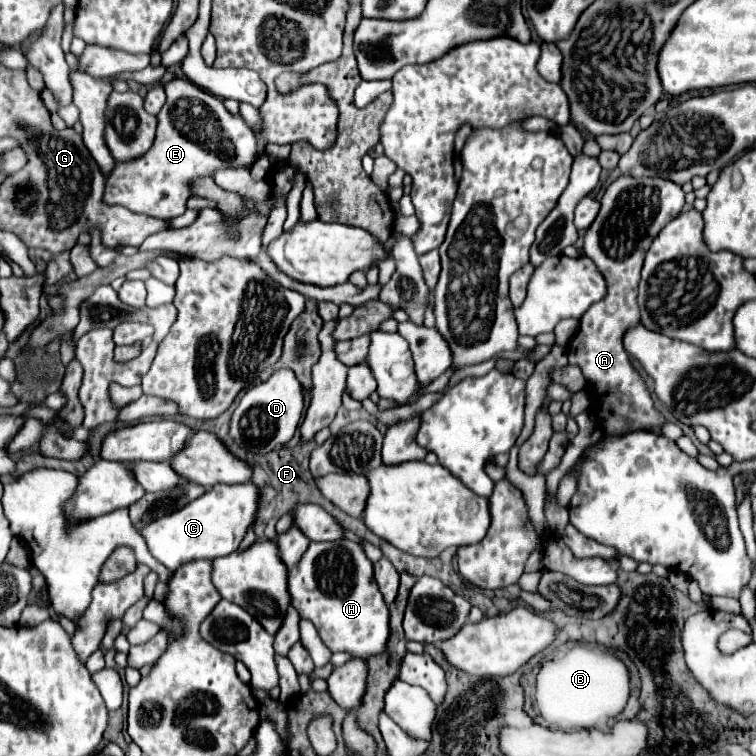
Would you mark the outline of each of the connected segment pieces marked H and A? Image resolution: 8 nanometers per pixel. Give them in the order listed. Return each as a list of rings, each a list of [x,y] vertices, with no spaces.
[[[338,540],[338,542],[312,542],[310,548],[304,552],[298,566],[288,572],[288,586],[292,596],[292,606],[300,612],[302,618],[312,620],[316,626],[322,642],[332,652],[350,652],[360,658],[368,658],[370,654],[378,654],[386,650],[388,638],[388,606],[382,600],[382,594],[374,582],[372,562],[364,554],[364,548],[352,540]]]
[[[620,176],[606,188],[606,192],[600,200],[600,212],[598,212],[594,224],[590,224],[590,228],[586,230],[584,254],[588,258],[592,258],[594,264],[598,266],[598,270],[604,274],[606,286],[608,286],[608,296],[602,302],[598,302],[596,306],[590,306],[590,310],[582,316],[578,332],[572,338],[572,342],[568,344],[568,360],[570,360],[570,364],[576,364],[582,368],[582,372],[590,384],[590,398],[592,398],[590,410],[598,416],[598,422],[606,436],[664,424],[664,416],[654,408],[644,380],[638,376],[638,372],[630,364],[630,358],[622,346],[622,336],[628,328],[632,328],[640,322],[636,294],[638,294],[640,270],[644,266],[646,250],[648,250],[650,242],[654,240],[654,236],[658,234],[658,230],[662,230],[670,220],[674,220],[682,212],[682,208],[684,208],[684,192],[678,184],[674,184],[670,180],[662,180],[662,178]]]

